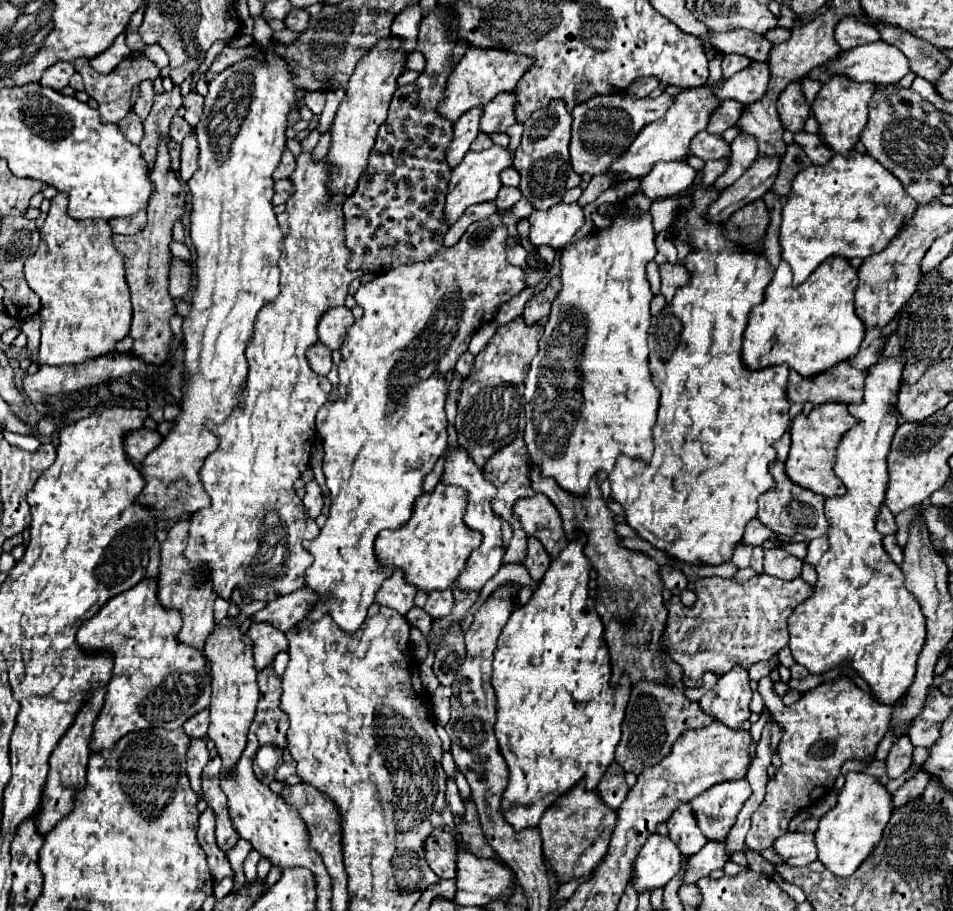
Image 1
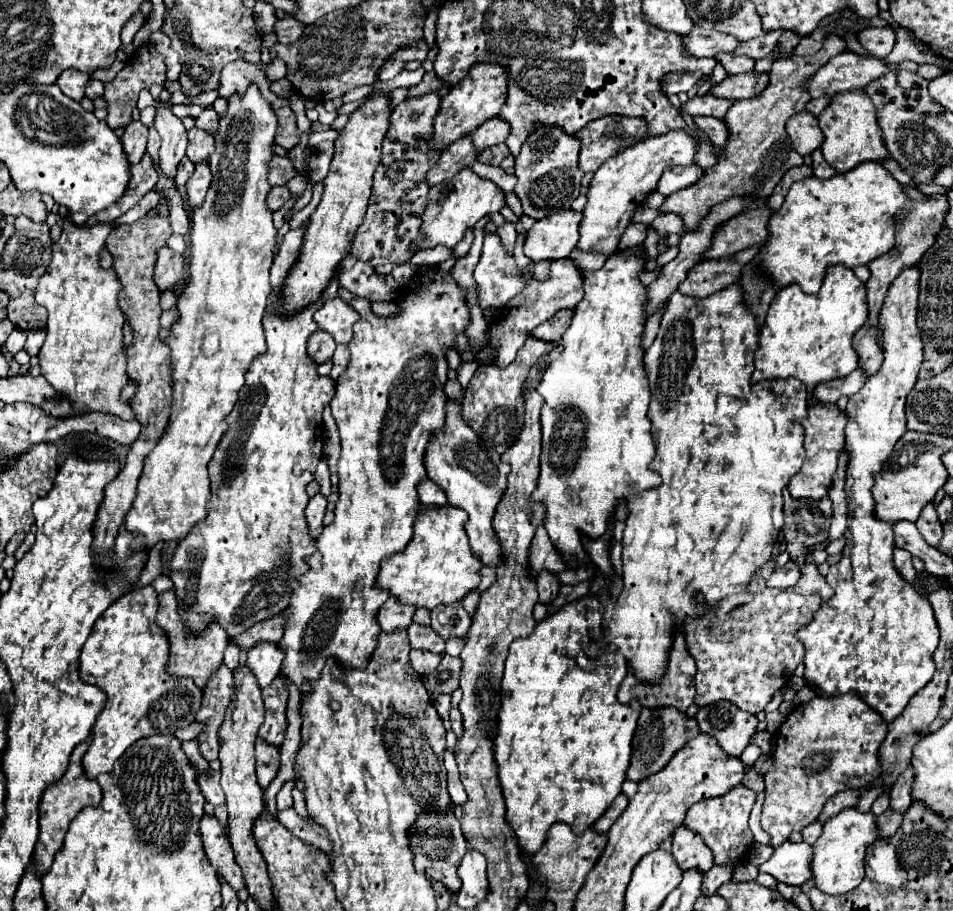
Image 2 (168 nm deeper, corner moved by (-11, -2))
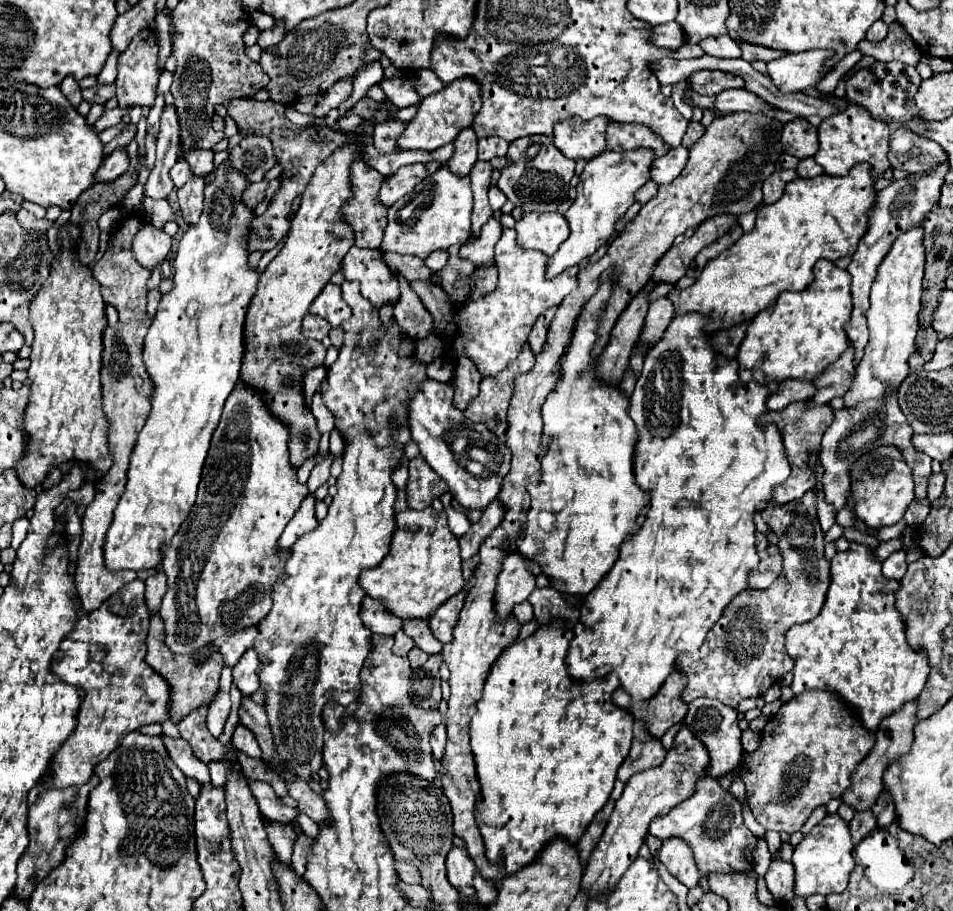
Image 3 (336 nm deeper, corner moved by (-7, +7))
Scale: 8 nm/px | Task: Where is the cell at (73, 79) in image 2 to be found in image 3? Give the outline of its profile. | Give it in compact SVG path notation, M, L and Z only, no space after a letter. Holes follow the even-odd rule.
M68 75L64 81L62 81L62 85L60 85L60 89L62 89L62 93L70 99L70 103L74 103L74 105L78 105L80 101L82 101L82 93L80 93L80 85L78 85L78 81L74 79L74 75Z

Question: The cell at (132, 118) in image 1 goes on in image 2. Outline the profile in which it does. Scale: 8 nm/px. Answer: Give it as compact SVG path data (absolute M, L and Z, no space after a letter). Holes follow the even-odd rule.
M130 122L126 126L122 136L122 148L130 164L138 164L138 160L142 160L146 150L146 140L148 140L148 128L142 122Z

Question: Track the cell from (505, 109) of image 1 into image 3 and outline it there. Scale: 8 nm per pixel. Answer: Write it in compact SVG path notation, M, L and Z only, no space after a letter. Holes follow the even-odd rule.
M466 127L460 131L458 139L454 141L454 157L446 163L456 175L468 175L468 171L474 167L478 159L478 135L472 127Z

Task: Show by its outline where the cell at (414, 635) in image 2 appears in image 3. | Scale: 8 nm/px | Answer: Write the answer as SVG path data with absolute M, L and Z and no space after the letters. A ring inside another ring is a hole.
M398 631L394 635L394 653L400 657L406 657L408 651L414 647L414 639L408 637L404 631Z

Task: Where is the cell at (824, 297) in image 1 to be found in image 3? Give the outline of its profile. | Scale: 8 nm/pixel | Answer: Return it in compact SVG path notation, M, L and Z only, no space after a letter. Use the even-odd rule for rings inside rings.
M822 259L814 265L814 281L800 293L784 291L778 295L772 307L760 311L752 323L748 325L746 337L738 349L738 363L740 363L740 381L758 381L762 385L770 381L784 381L784 379L814 379L822 375L846 349L848 335L844 325L850 321L852 313L852 299L850 299L850 273L846 269L836 267L832 261Z

